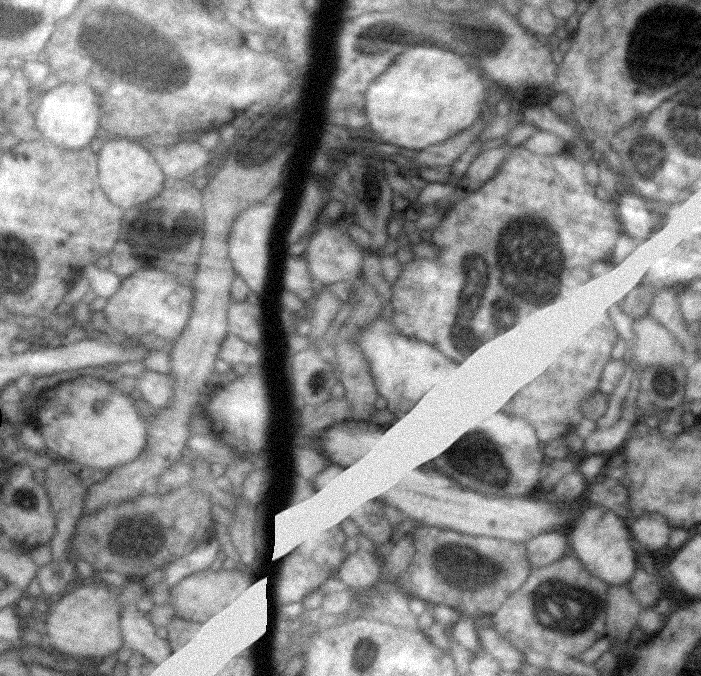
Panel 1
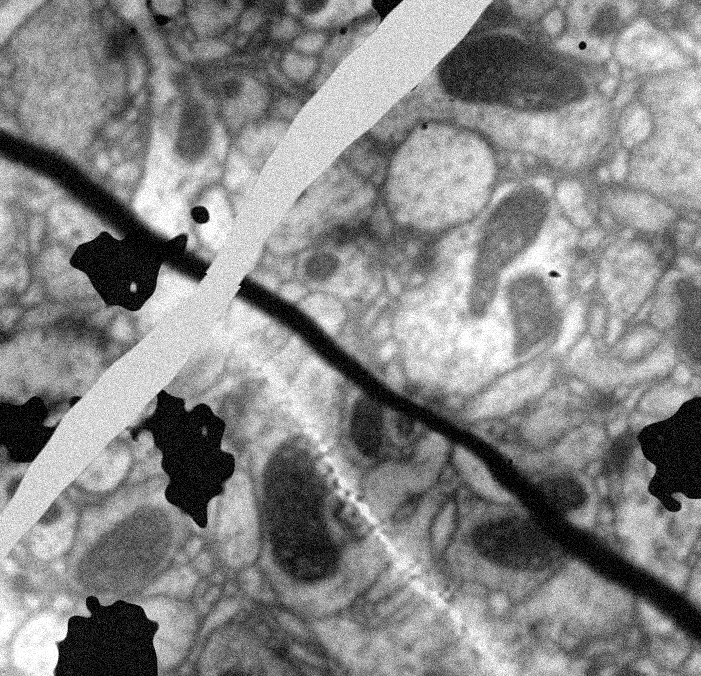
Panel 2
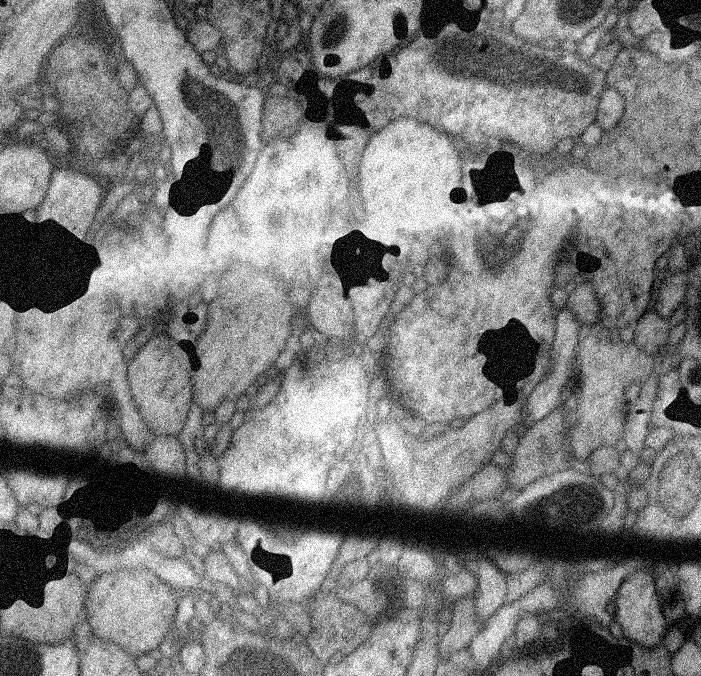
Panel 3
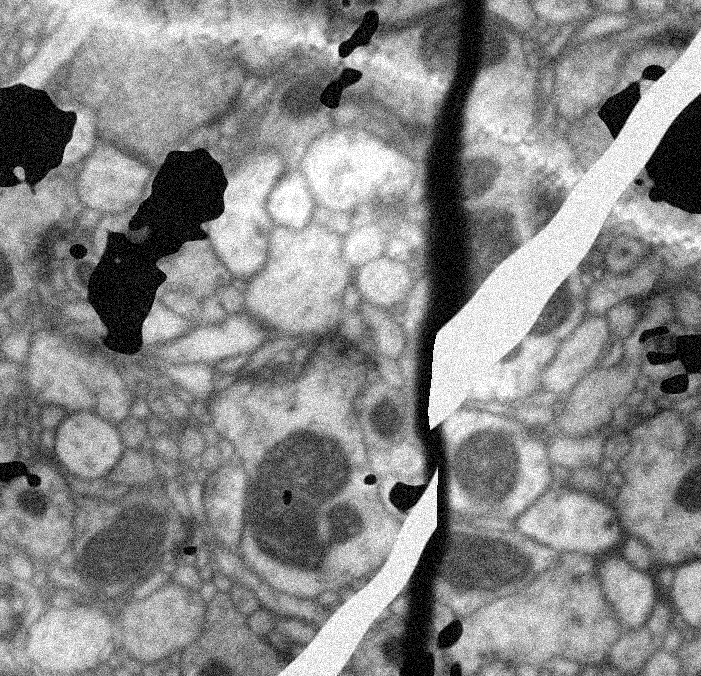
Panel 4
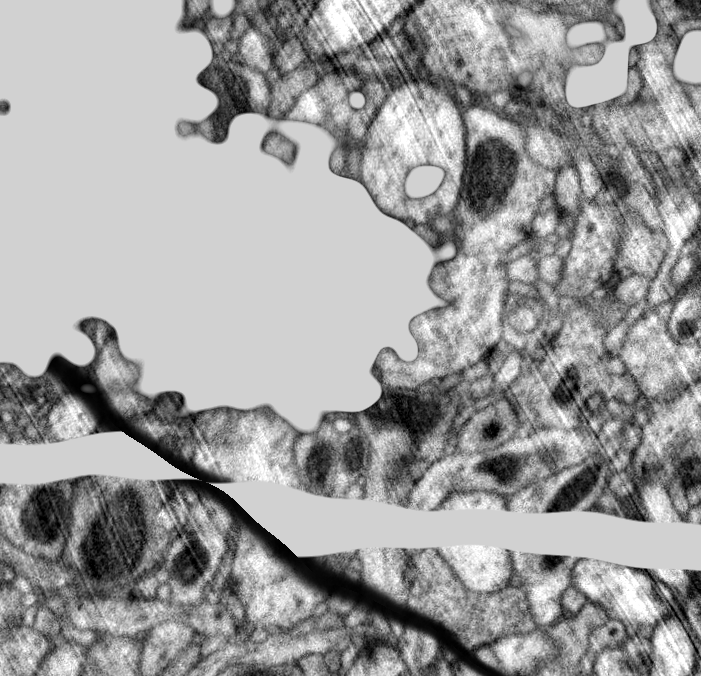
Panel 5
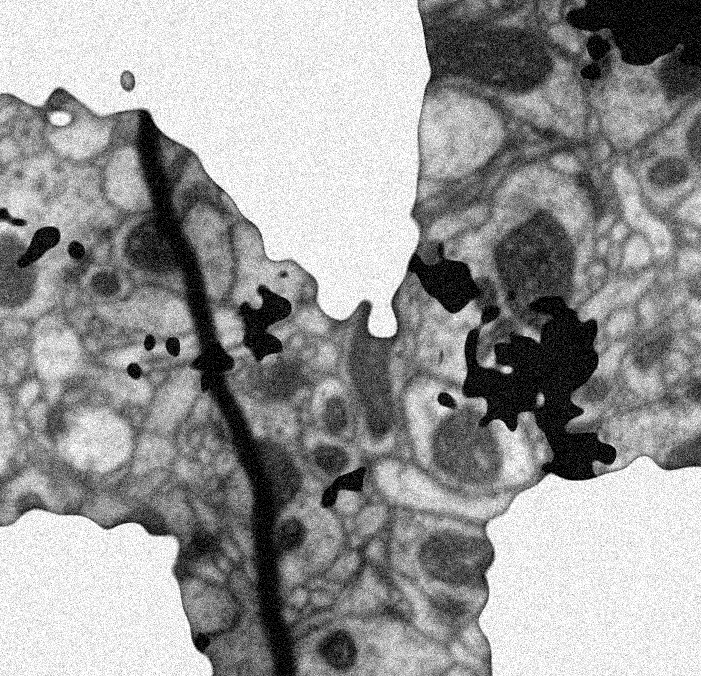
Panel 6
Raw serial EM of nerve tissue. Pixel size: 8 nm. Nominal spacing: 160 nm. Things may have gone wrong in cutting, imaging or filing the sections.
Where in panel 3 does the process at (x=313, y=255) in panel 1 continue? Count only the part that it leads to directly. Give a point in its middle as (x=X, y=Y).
(x=334, y=315)

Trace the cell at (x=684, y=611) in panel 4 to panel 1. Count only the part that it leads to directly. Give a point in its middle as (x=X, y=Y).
(x=700, y=566)

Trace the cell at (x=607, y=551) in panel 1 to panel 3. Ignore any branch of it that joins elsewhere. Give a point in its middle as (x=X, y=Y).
(x=638, y=611)

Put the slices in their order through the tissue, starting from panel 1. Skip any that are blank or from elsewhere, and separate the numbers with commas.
1, 6, 4, 2, 3, 5

